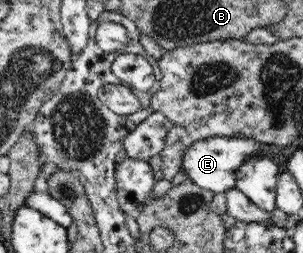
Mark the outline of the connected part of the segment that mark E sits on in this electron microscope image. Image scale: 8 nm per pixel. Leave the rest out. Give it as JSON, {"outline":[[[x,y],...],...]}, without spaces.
{"outline":[[[213,137],[193,143],[185,150],[182,169],[195,185],[215,193],[225,193],[236,187],[237,170],[249,160],[257,156],[279,157],[286,153],[283,147],[261,144],[253,138]]]}

